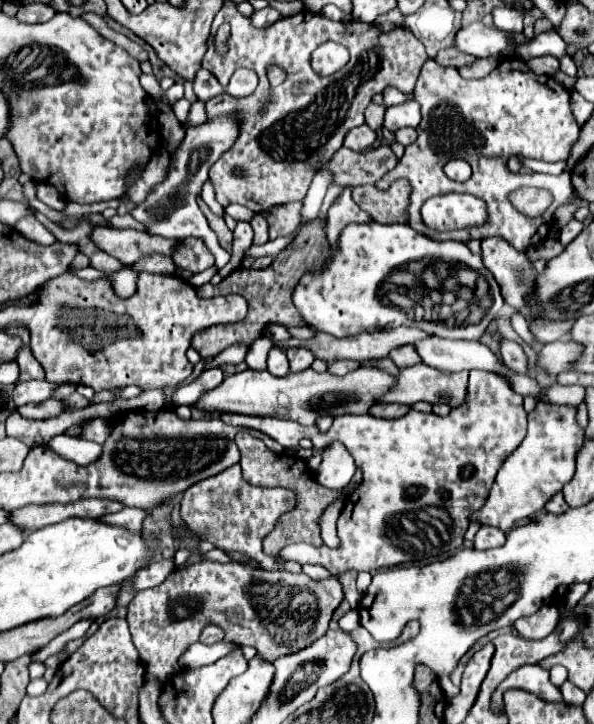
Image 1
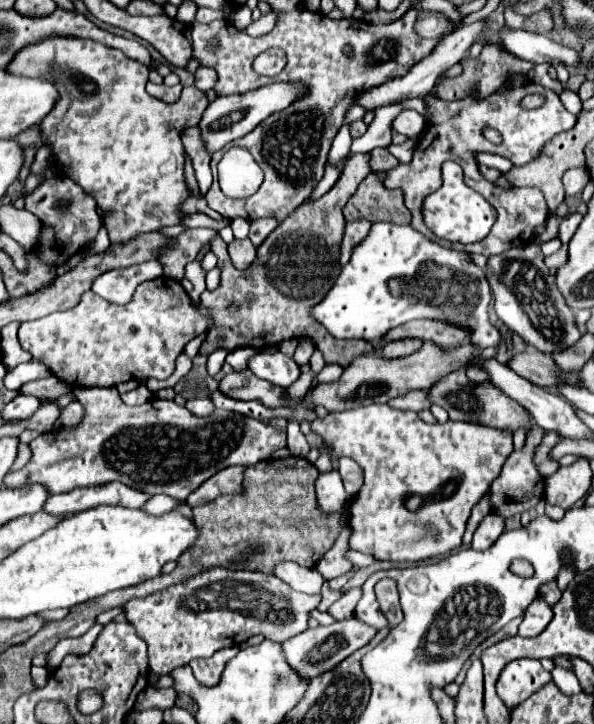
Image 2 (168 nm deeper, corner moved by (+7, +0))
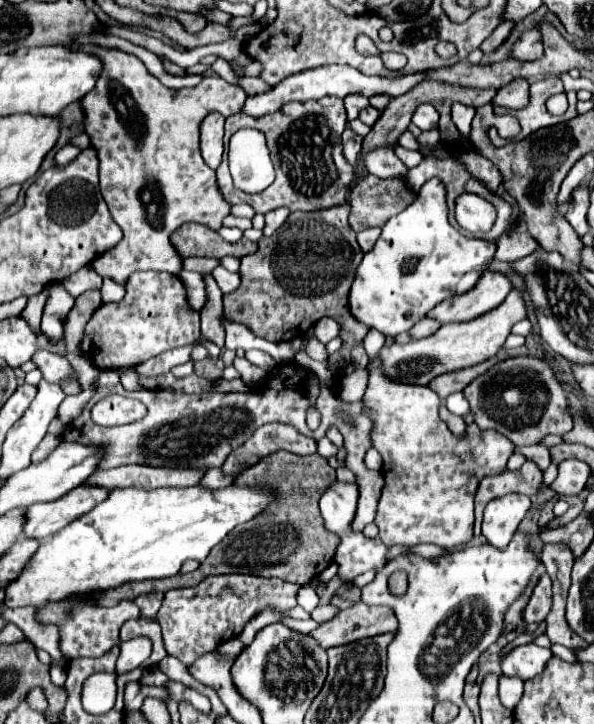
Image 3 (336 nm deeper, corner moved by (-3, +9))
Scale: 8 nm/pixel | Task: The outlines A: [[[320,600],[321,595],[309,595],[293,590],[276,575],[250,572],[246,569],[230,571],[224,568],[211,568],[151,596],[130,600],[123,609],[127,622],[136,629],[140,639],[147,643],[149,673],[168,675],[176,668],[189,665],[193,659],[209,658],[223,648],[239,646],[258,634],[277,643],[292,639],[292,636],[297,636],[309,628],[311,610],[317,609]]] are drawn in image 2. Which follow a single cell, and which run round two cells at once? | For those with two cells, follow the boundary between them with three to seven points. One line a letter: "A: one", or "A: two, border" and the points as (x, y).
A: one

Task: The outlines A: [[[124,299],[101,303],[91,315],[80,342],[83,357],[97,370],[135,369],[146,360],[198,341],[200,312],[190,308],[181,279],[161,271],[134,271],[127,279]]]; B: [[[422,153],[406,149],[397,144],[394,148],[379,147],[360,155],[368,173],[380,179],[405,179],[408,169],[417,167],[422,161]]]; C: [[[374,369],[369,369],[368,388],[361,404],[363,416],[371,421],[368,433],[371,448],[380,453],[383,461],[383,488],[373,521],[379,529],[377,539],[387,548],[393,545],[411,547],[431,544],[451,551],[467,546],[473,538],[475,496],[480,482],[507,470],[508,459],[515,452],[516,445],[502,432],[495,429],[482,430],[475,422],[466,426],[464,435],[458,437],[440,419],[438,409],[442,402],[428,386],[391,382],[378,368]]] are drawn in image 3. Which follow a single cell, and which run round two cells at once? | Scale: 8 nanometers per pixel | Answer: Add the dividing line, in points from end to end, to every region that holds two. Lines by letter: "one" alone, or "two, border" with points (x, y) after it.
A: one
B: two, border (393, 148), (393, 153), (407, 169)
C: one

